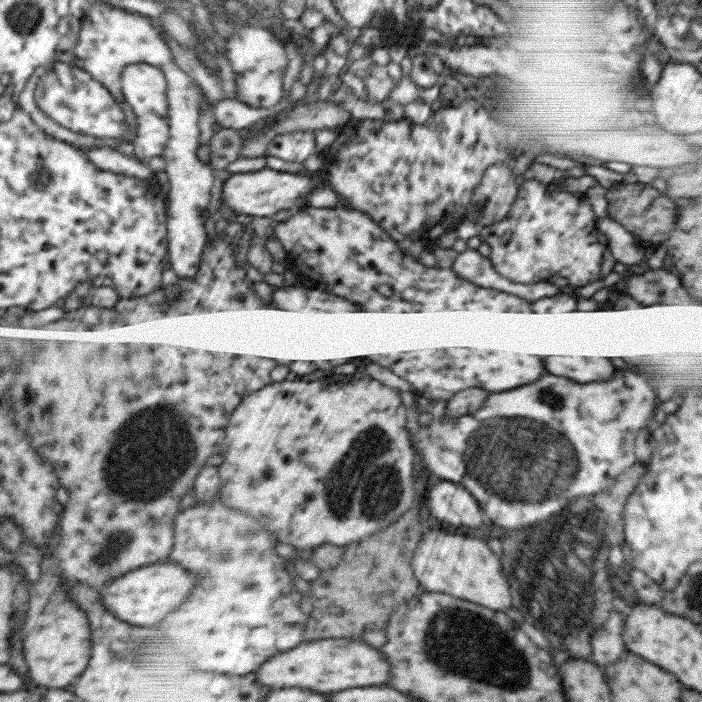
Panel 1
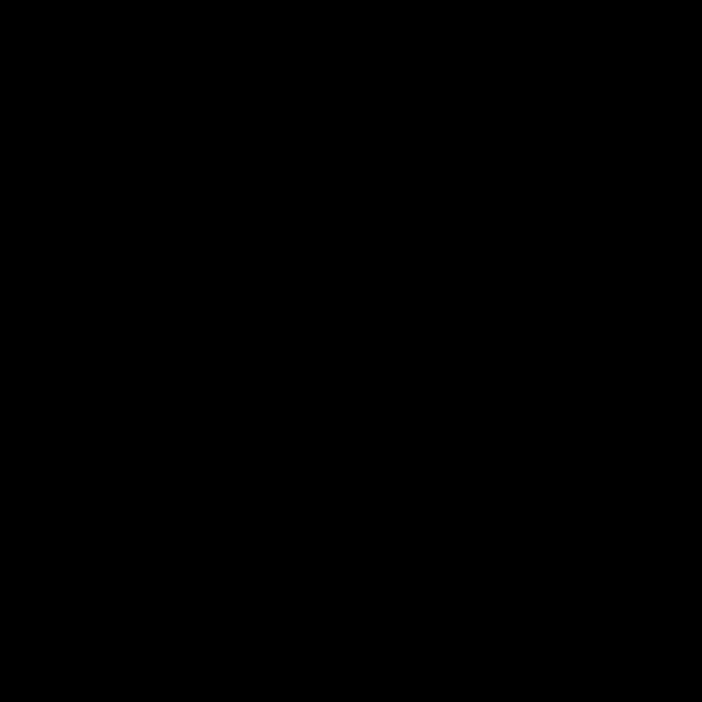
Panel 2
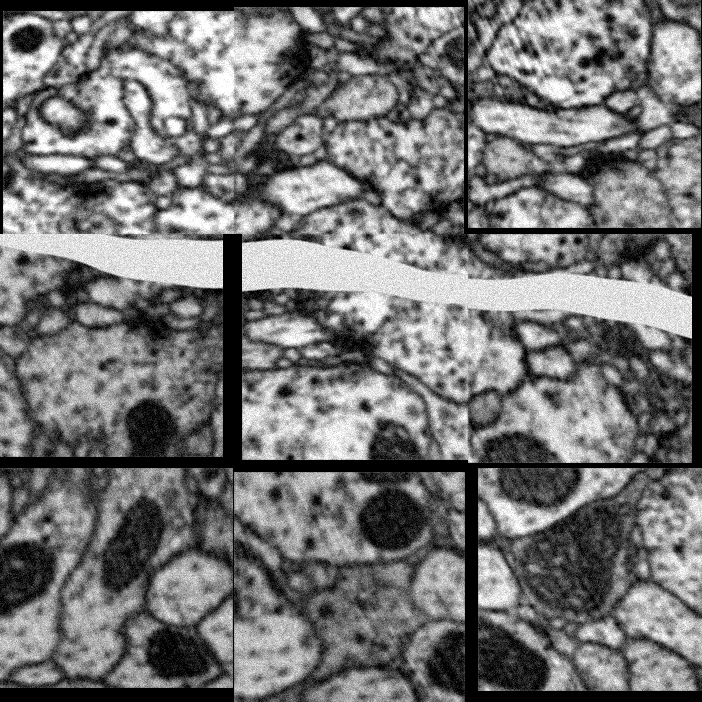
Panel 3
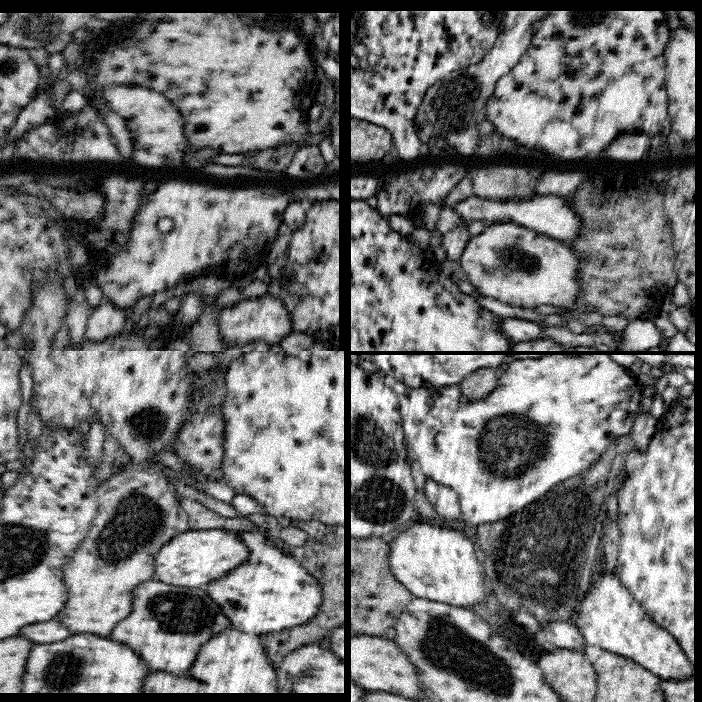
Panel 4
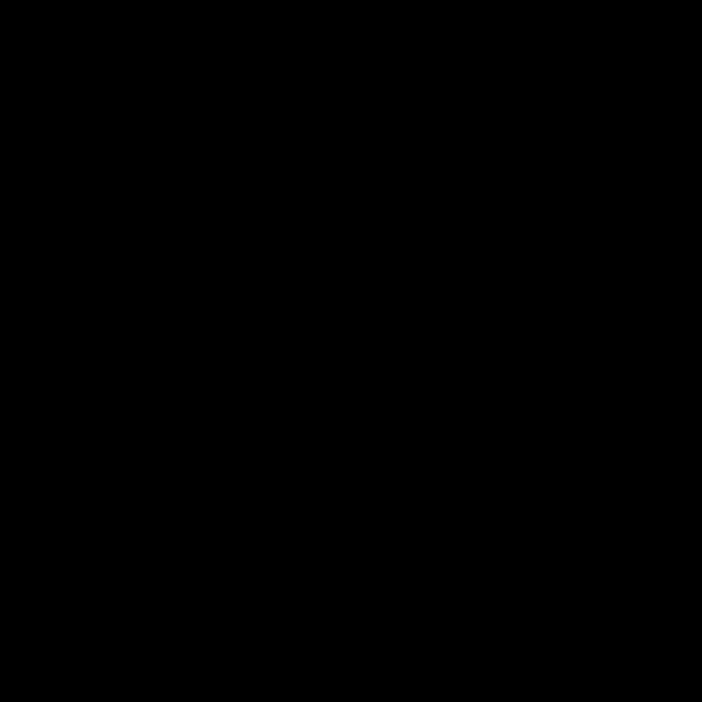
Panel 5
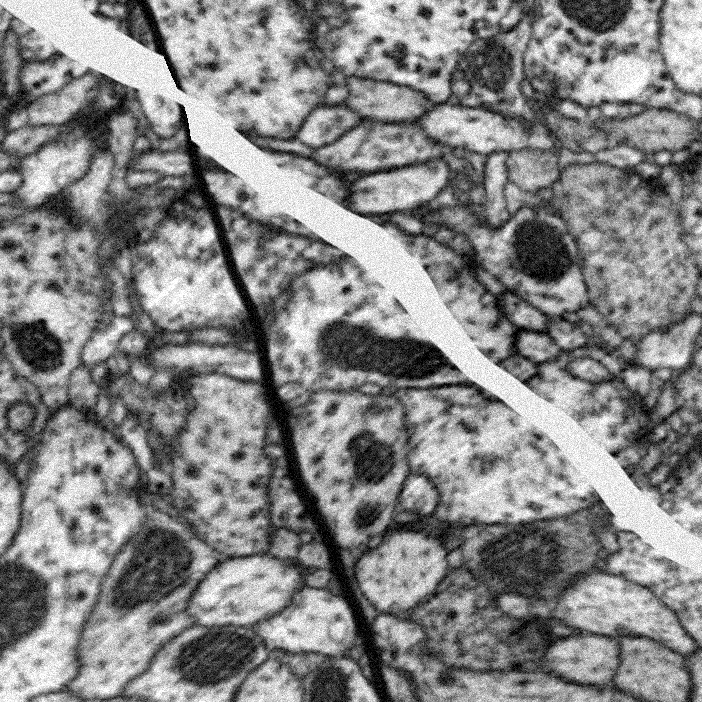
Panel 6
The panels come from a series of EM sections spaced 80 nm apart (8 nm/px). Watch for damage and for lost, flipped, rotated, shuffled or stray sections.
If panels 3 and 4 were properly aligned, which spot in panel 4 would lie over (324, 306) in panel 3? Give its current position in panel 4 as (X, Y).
(305, 285)

